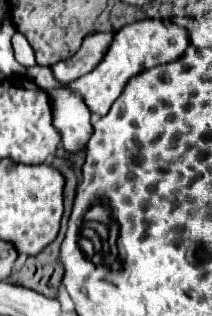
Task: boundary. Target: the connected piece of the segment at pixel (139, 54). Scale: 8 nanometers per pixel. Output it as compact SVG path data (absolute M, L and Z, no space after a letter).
M141 20L137 24L129 24L127 28L121 28L115 34L115 40L113 40L109 52L105 54L105 58L101 60L101 64L93 72L89 72L73 82L63 84L63 82L55 80L51 68L39 66L39 64L33 68L27 68L27 76L31 80L35 80L35 84L39 84L39 88L43 88L47 92L57 90L57 88L71 88L73 92L77 92L83 98L83 102L91 114L105 116L109 112L111 104L121 96L123 88L127 86L127 82L133 76L137 76L143 70L155 68L159 64L179 60L183 56L183 52L187 50L187 46L189 46L189 36L187 36L187 32L183 32L183 28L179 28L175 24L165 24L163 20Z

